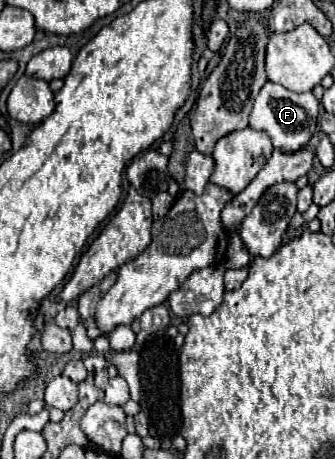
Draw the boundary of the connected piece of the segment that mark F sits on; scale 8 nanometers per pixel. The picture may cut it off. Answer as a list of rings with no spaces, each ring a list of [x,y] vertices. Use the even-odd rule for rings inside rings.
[[[267,81],[255,99],[253,111],[249,115],[249,127],[267,131],[273,147],[277,147],[277,149],[297,151],[299,147],[307,145],[307,141],[315,133],[317,113],[319,113],[319,101],[313,97],[313,93],[309,93],[309,91],[307,93],[293,93],[277,83]]]

